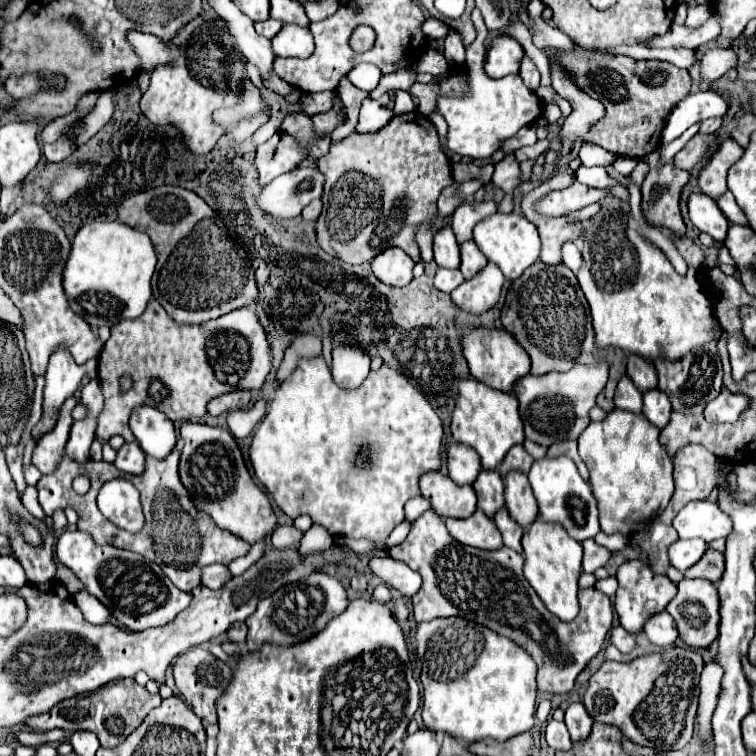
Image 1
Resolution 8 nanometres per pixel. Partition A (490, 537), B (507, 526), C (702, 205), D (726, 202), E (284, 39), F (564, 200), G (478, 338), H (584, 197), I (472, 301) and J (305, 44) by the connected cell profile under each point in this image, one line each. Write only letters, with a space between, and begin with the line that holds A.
A
B
C
D
E J
F H
G
I

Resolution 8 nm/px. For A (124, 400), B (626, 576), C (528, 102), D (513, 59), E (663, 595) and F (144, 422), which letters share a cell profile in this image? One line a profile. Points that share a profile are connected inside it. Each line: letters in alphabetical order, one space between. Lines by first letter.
A
B E
C
D
F

